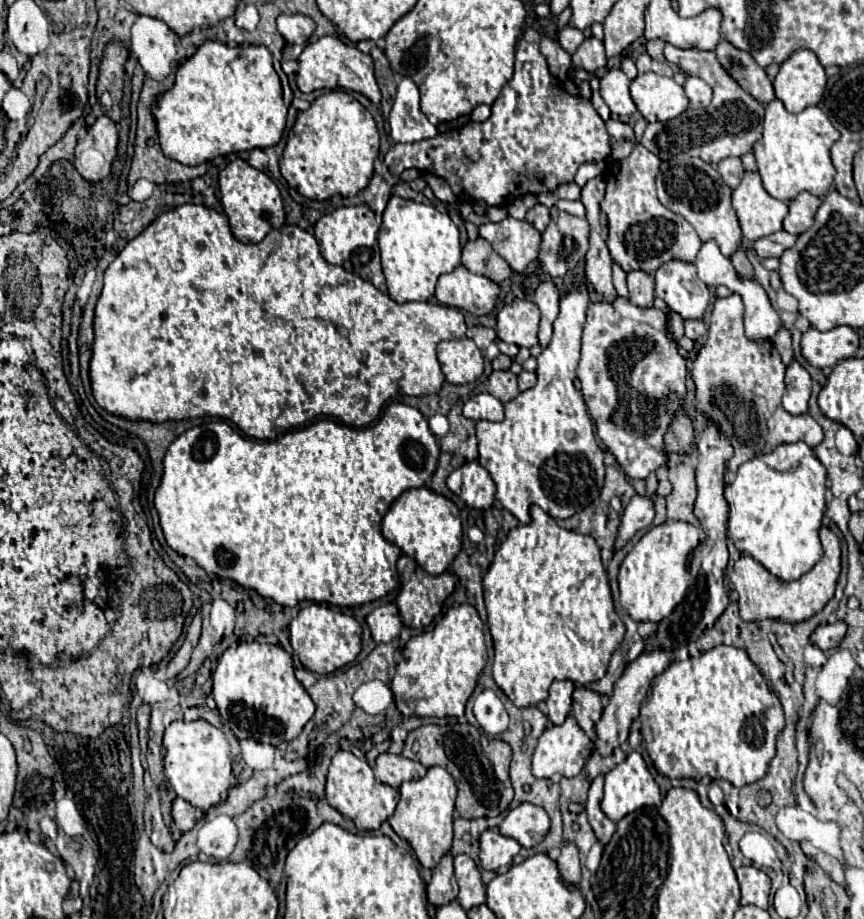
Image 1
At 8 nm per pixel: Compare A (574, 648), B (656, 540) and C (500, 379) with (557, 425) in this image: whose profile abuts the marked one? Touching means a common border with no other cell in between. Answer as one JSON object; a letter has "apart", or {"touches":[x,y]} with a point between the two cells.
{"A":{"touches":[541,509]},"B":"apart","C":{"touches":[512,399]}}

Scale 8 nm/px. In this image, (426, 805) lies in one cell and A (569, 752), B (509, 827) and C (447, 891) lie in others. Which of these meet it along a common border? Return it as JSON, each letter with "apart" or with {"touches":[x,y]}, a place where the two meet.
{"A":"apart","B":"apart","C":{"touches":[440,859]}}

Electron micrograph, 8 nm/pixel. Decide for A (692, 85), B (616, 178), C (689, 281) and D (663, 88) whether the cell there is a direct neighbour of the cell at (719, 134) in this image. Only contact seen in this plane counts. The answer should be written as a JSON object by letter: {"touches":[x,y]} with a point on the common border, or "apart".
{"A":{"touches":[709,87]},"B":{"touches":[650,151]},"C":"apart","D":{"touches":[668,119]}}

